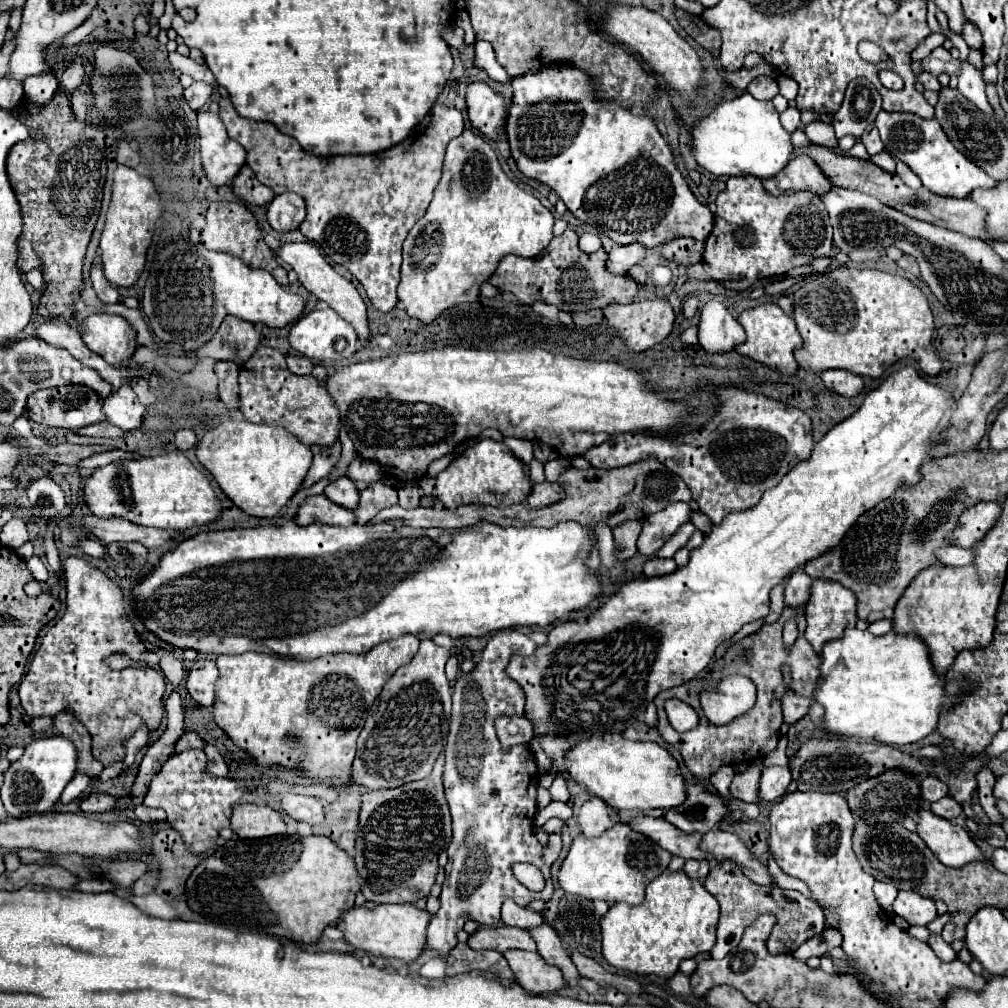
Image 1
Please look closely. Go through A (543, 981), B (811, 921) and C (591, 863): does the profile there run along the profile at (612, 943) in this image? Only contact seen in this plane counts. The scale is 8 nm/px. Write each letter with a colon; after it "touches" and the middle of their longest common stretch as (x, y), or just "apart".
A: apart
B: touches (719, 913)
C: touches (644, 893)

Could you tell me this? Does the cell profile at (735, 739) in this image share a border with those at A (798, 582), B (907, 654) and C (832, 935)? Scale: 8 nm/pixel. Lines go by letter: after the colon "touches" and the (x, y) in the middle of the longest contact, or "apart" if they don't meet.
A: touches (794, 609)
B: touches (819, 674)
C: apart

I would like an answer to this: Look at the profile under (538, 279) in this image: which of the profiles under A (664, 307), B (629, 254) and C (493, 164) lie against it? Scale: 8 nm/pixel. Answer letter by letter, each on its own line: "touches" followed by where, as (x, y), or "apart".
A: touches (618, 302)
B: touches (612, 272)
C: touches (520, 256)

